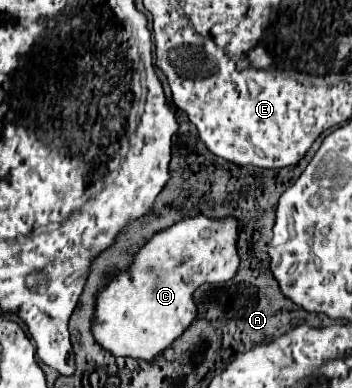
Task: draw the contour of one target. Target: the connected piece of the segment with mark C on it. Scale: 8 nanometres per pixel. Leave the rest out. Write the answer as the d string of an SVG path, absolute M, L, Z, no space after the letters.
M196 215L182 219L164 233L156 233L144 245L130 271L118 273L98 295L92 333L96 341L114 357L154 359L174 339L178 339L196 317L192 293L204 283L230 281L238 271L238 223L228 219L208 219Z

